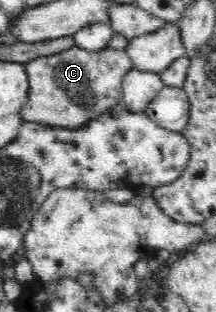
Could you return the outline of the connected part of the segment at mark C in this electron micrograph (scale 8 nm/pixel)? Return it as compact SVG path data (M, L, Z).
M73 46L71 49L38 57L25 64L29 80L29 100L21 109L23 121L48 125L50 128L79 129L84 128L89 121L109 112L122 102L123 80L127 72L131 70L132 63L125 50L103 48L99 51L87 51Z

